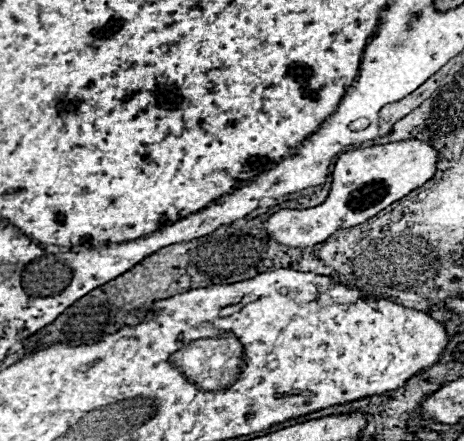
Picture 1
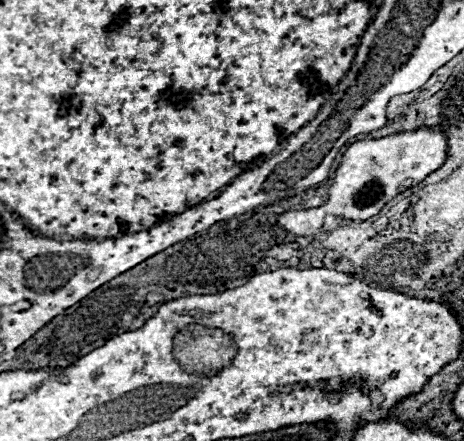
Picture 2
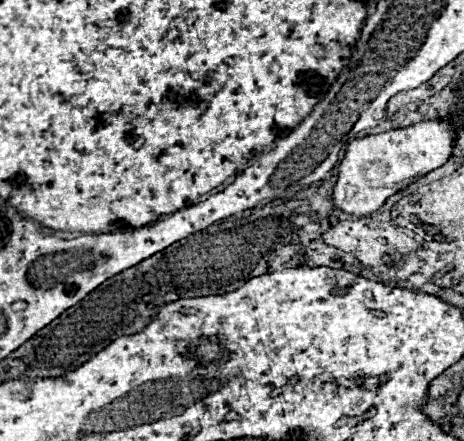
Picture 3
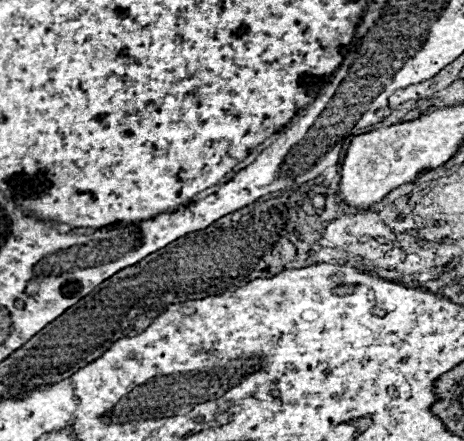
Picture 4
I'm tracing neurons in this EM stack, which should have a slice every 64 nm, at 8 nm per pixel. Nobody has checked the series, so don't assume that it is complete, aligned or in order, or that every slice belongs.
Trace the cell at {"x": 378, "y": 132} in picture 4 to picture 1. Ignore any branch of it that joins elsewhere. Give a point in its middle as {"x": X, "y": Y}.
{"x": 365, "y": 181}

